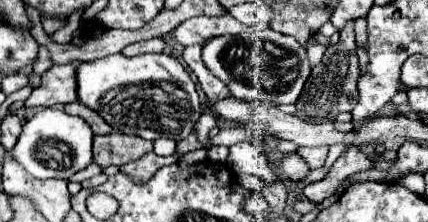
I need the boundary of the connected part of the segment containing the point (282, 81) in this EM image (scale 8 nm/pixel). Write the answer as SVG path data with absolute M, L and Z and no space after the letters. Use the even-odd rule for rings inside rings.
M263 30L259 34L255 32L243 32L235 36L217 36L215 40L209 40L207 46L203 48L203 62L209 68L213 76L217 76L231 92L231 96L239 100L267 100L273 104L295 104L299 98L303 84L309 78L311 72L311 62L307 58L307 48L309 42L299 44L293 36L279 34L275 30Z

